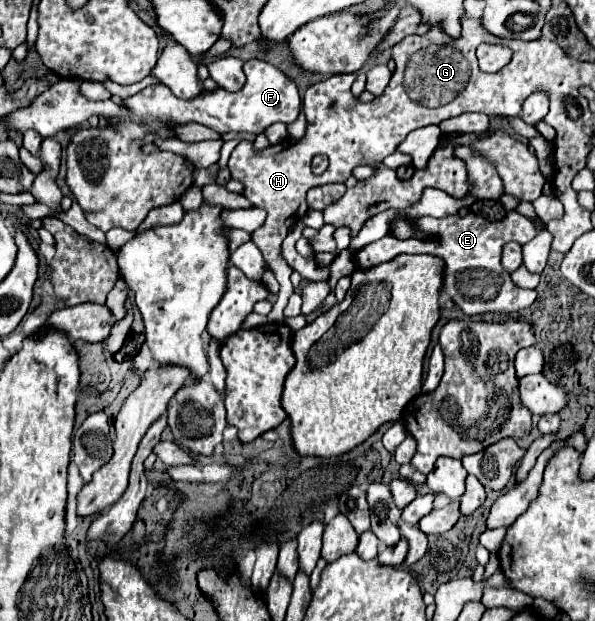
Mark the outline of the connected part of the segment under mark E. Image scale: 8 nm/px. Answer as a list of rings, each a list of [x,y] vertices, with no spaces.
[[[511,211],[503,221],[487,221],[481,215],[467,213],[467,215],[451,215],[443,219],[433,217],[419,217],[415,223],[421,231],[429,235],[437,235],[439,239],[433,241],[421,241],[421,239],[397,239],[393,235],[385,235],[383,239],[369,243],[367,247],[359,249],[355,255],[355,263],[359,269],[375,267],[383,261],[393,259],[393,255],[401,253],[435,253],[445,261],[445,287],[443,293],[451,295],[451,299],[463,309],[465,315],[483,315],[483,313],[519,313],[527,307],[531,307],[537,299],[537,291],[533,289],[519,289],[509,273],[501,267],[501,251],[503,245],[509,241],[517,243],[529,243],[537,229],[535,225],[525,219],[523,215]]]

